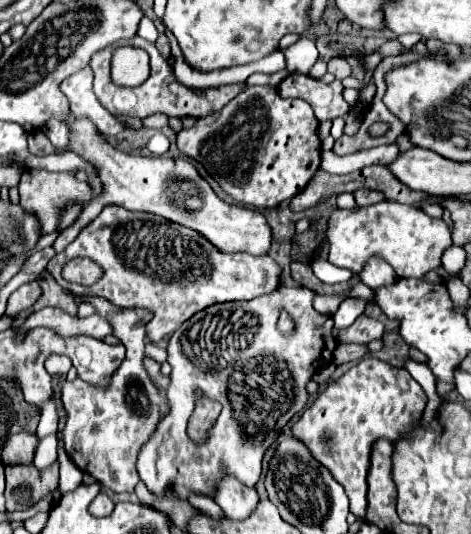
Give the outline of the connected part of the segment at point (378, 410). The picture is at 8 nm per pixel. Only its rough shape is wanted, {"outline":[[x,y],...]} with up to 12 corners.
{"outline":[[366,356],[292,434],[364,518],[374,440],[410,432],[428,398]]}

